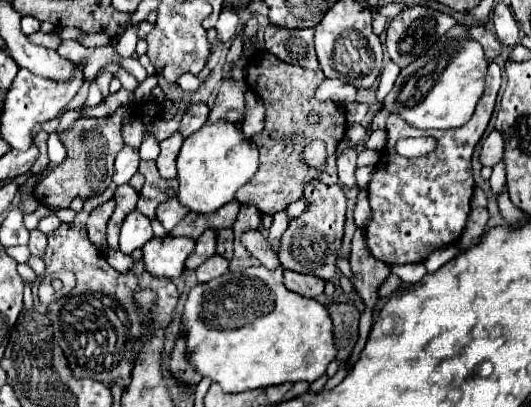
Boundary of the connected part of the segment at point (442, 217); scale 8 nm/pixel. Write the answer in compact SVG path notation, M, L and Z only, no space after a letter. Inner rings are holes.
M489 62L483 96L477 102L471 120L461 128L421 132L407 126L407 122L403 122L397 114L391 114L387 118L389 140L369 182L369 202L373 208L373 218L365 228L367 248L377 260L383 260L385 264L423 262L431 252L449 246L461 238L475 188L471 174L471 154L489 124L501 83L501 68L497 66L497 62ZM421 134L437 138L435 152L423 158L403 158L397 154L395 144L399 138Z

